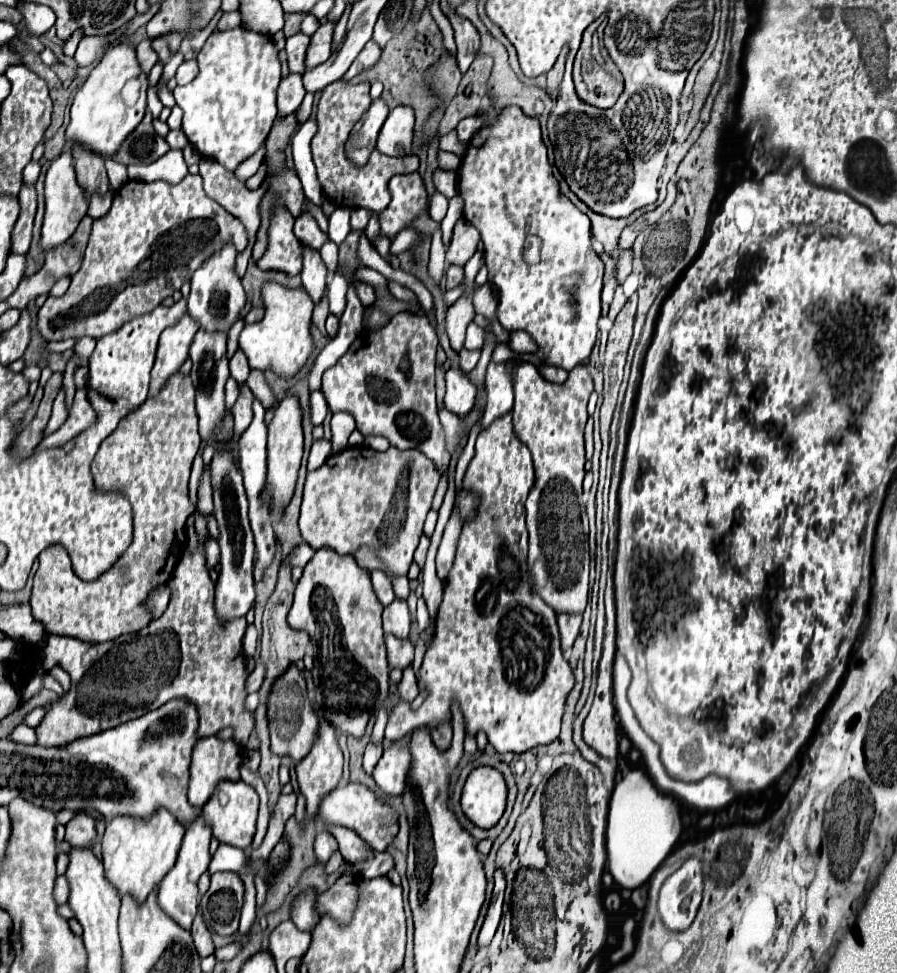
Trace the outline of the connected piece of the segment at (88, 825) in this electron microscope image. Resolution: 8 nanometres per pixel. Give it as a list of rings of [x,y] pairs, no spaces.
[[[78,812],[68,824],[66,824],[66,840],[72,846],[92,846],[96,836],[94,820],[86,812]]]

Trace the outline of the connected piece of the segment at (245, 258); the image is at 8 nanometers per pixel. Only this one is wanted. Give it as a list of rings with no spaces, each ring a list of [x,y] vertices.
[[[202,158],[202,160],[200,160],[200,176],[204,178],[204,192],[206,192],[210,198],[214,198],[218,204],[222,204],[224,208],[228,208],[230,214],[236,214],[236,216],[242,220],[242,224],[246,226],[246,230],[248,230],[248,246],[243,252],[237,254],[235,261],[235,272],[239,277],[242,277],[251,258],[252,249],[256,240],[256,238],[254,238],[254,236],[256,236],[256,230],[258,230],[258,226],[260,226],[260,214],[258,214],[260,196],[250,196],[250,190],[246,188],[246,184],[240,182],[240,180],[234,176],[234,172],[222,168],[216,160]]]

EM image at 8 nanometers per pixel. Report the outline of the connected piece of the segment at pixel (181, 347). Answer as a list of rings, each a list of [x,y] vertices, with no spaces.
[[[184,314],[180,322],[176,322],[160,334],[148,396],[156,396],[170,380],[170,376],[174,376],[180,370],[180,366],[188,360],[188,348],[196,332],[198,324],[194,324],[194,320],[190,320],[190,316]]]

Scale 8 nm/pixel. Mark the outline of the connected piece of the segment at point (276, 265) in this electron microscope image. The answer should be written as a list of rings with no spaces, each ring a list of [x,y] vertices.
[[[274,208],[268,228],[268,248],[258,260],[262,270],[284,270],[298,274],[302,270],[302,244],[294,236],[294,216],[284,208]]]

